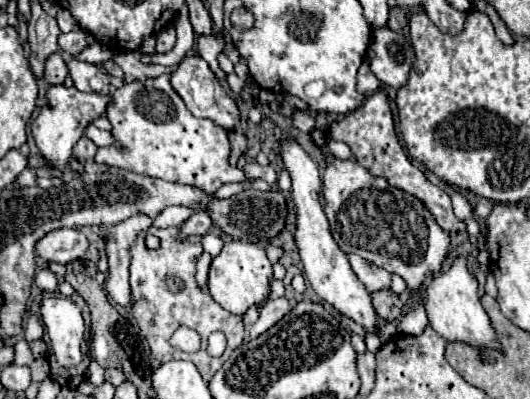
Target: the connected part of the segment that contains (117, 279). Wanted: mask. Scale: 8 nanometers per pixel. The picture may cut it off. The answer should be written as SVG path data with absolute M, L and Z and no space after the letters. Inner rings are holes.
M131 216L129 220L123 220L117 226L105 228L105 236L107 236L105 252L109 260L109 276L105 280L105 290L117 304L125 308L131 304L129 300L129 262L131 262L129 248L135 244L139 232L147 230L151 222L153 220L149 216Z

